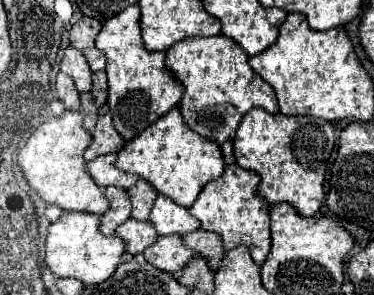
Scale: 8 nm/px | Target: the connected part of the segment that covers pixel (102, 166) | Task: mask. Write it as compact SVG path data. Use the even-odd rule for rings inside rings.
M104 154L104 156L88 162L86 172L92 176L92 180L98 186L118 186L118 188L128 190L130 186L136 184L138 178L132 178L132 176L116 170L114 162L116 162L116 154Z

